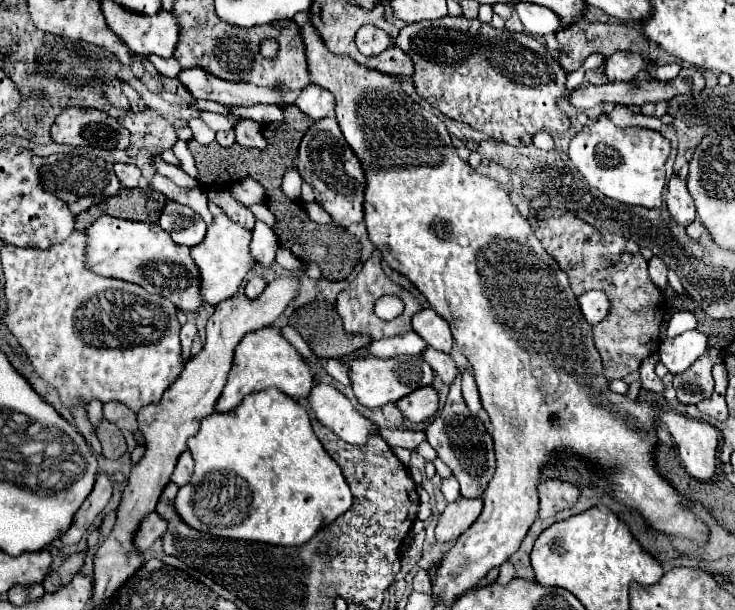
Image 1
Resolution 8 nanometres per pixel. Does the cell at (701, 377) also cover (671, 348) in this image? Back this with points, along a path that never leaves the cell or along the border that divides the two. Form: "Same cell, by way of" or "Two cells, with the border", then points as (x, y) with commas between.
Two cells, with the border (674, 375), (686, 371), (686, 369), (688, 369), (688, 367), (691, 367), (705, 352), (707, 352), (709, 348)

